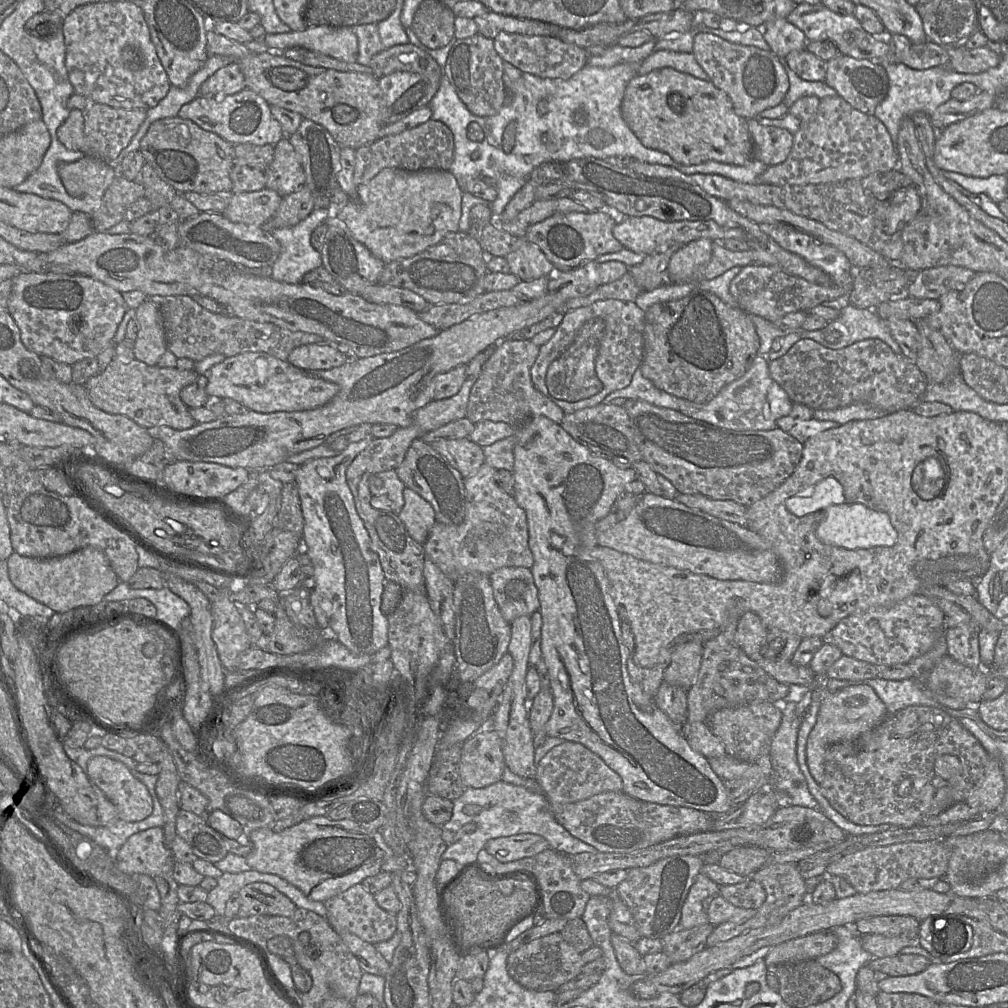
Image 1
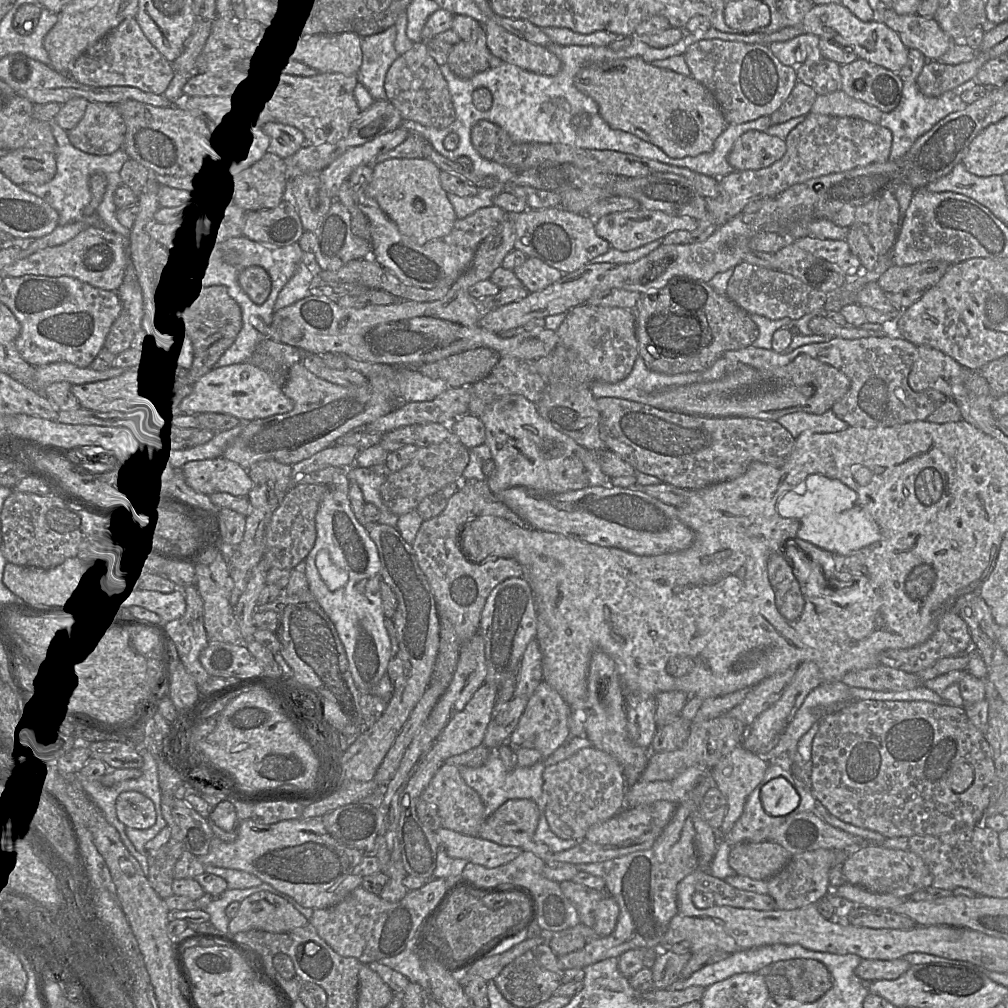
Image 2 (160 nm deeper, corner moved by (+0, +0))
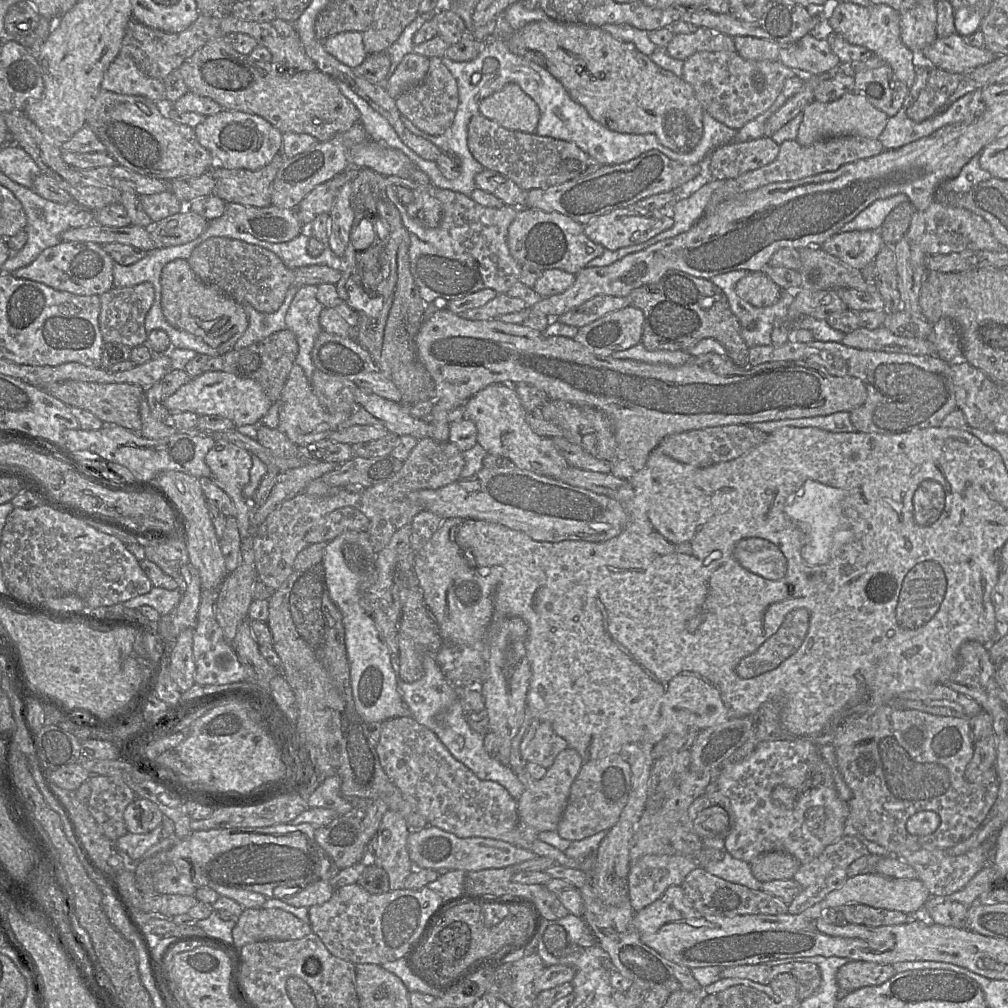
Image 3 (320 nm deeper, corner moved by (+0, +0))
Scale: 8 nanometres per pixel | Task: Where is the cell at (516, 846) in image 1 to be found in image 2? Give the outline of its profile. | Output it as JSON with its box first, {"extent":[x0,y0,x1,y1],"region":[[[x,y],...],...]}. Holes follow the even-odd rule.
{"extent":[436,827,523,868],"region":[[[440,827],[436,830],[438,842],[451,858],[466,859],[470,863],[486,868],[495,868],[517,858],[523,849],[503,846],[479,836],[469,836]]]}

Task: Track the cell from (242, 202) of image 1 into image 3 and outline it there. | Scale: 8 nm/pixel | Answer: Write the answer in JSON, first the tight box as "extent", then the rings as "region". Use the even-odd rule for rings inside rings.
{"extent":[145,203,208,248],"region":[[[186,203],[184,206],[185,208],[181,212],[168,216],[157,223],[151,222],[150,225],[145,227],[157,248],[166,248],[185,244],[199,237],[205,230],[208,220],[187,209]]]}

